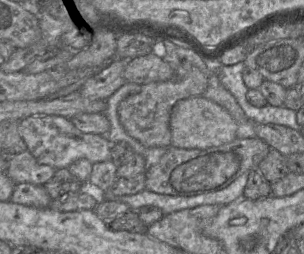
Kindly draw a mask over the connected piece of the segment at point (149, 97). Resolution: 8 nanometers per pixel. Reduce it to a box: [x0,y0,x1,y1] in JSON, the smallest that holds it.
[119,68,208,148]

